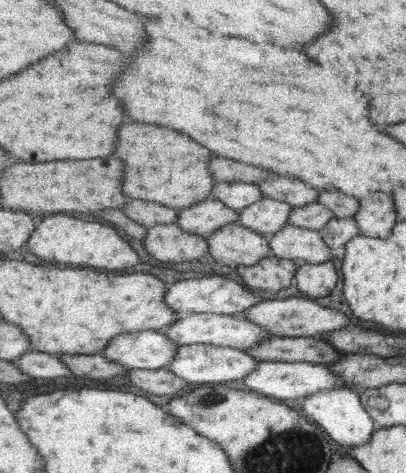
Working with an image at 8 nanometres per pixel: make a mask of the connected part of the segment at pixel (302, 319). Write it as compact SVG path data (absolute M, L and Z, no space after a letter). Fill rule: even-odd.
M271 297L258 303L253 308L248 309L244 314L248 320L252 320L257 325L264 327L272 336L300 338L300 337L317 337L324 334L332 334L333 331L342 331L351 327L350 319L342 311L328 309L314 299L291 298L272 299Z

